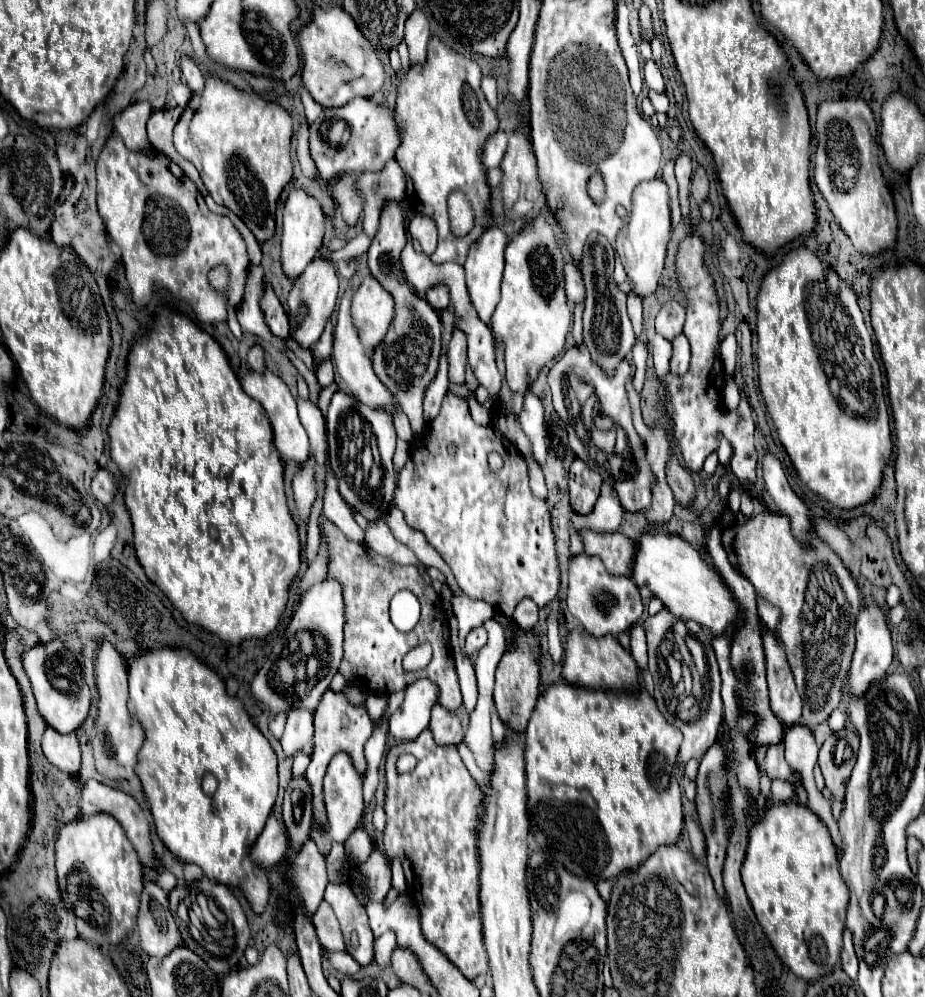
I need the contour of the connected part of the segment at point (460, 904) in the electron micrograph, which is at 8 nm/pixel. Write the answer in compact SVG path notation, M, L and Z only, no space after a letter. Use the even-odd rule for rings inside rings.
M428 729L418 739L394 745L388 751L386 779L386 855L390 859L398 857L404 865L408 893L420 911L424 939L442 951L466 979L474 981L478 975L488 973L478 901L478 825L484 815L486 793L468 773L456 745L438 745ZM402 753L412 753L418 765L414 771L400 775L396 761Z

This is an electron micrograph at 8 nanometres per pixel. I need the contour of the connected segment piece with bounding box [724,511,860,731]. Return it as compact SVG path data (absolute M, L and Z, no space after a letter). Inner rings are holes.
M764 511L742 525L734 525L732 531L734 537L724 541L730 563L754 585L758 595L780 609L776 633L780 643L784 643L786 659L804 703L800 725L814 731L842 703L842 687L854 653L854 625L860 611L858 585L828 543L814 537L812 549L802 547L792 537L786 515ZM810 587L810 617L804 617L806 591Z

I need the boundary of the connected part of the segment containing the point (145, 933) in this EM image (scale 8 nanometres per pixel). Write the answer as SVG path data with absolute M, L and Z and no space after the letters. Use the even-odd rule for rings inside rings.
M152 881L144 885L138 913L140 947L148 957L166 957L180 945L178 925L168 907L168 895Z

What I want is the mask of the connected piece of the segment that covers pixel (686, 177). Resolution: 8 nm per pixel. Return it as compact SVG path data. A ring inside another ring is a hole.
M680 153L674 165L674 175L678 181L678 201L682 219L690 219L690 177L692 177L692 163L688 153Z

